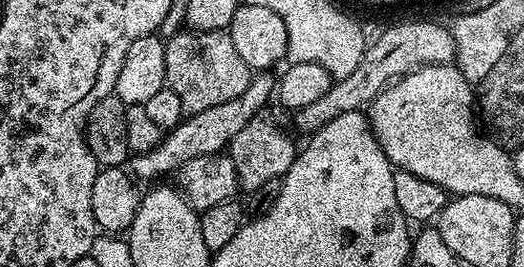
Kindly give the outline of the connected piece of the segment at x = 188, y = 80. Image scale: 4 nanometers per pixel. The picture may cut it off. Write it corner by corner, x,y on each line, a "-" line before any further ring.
178,31
166,41
167,88
182,99
185,114
201,113
218,103
238,99
246,91
253,70
242,60
226,31

